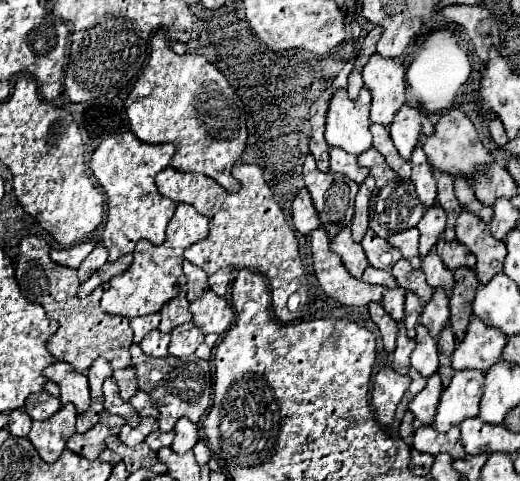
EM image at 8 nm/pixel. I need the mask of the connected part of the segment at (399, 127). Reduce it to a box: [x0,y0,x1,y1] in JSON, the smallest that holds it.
[389,106,433,160]

